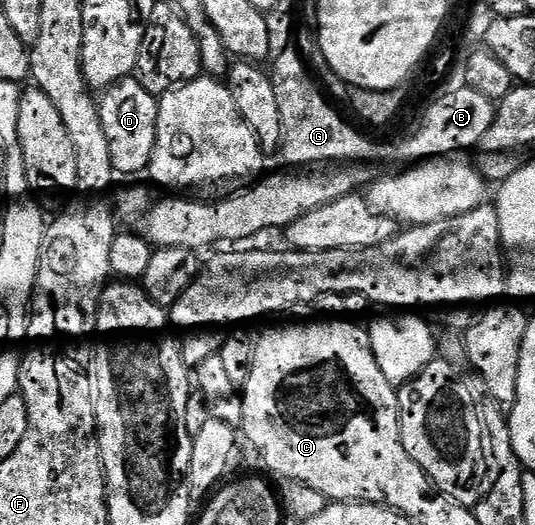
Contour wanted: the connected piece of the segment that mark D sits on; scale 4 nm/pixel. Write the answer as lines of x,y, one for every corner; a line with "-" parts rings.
134,78
119,80
113,86
109,86
98,97
99,113
101,114
101,126
105,126
105,138
109,138
109,158
113,158
113,166
120,177
131,176
134,172
147,172
151,166
153,150
157,142
157,114
159,113
159,101
141,82

